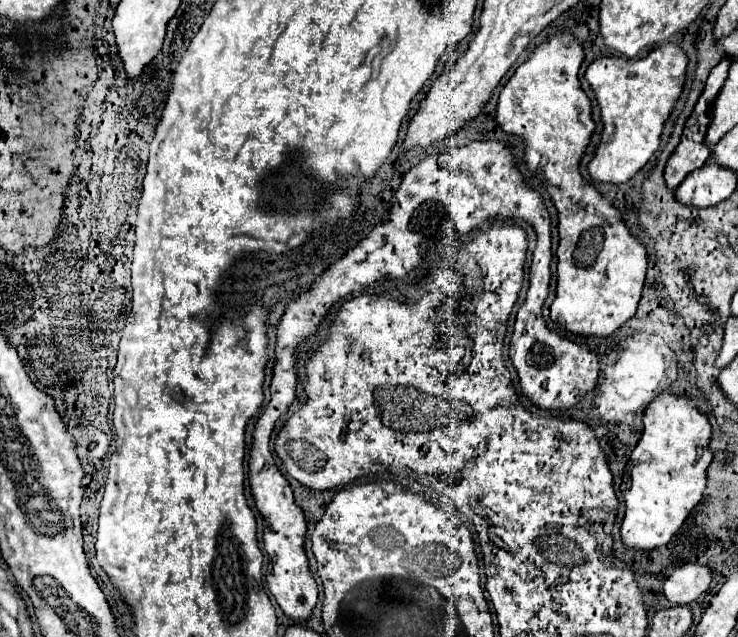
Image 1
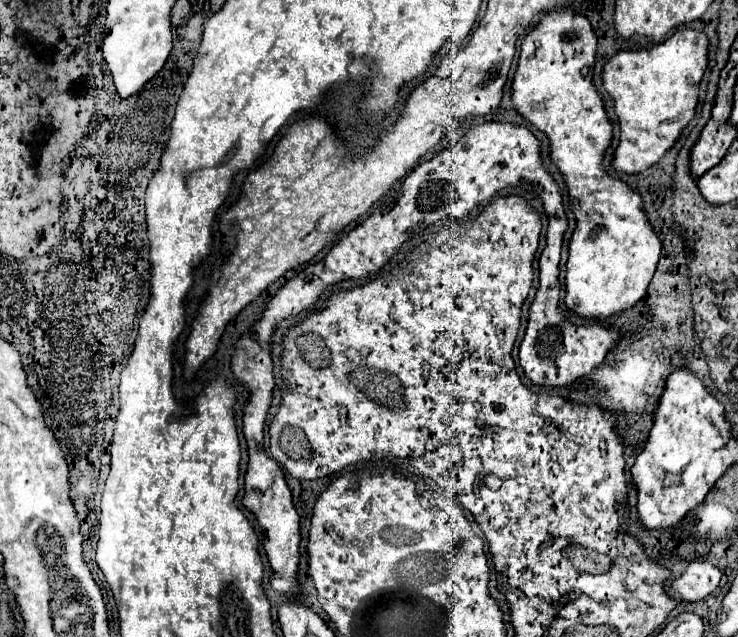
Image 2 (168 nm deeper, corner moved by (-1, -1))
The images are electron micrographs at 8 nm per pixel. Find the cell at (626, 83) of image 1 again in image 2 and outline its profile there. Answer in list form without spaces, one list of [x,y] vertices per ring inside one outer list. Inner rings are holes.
[[[677,30],[671,38],[665,42],[645,48],[645,50],[635,50],[635,52],[619,52],[615,54],[601,72],[601,80],[605,90],[609,92],[613,100],[615,114],[619,118],[621,126],[621,138],[619,146],[615,148],[613,154],[613,168],[623,174],[639,174],[653,166],[681,136],[681,130],[689,124],[689,120],[695,114],[697,106],[697,86],[703,78],[703,72],[707,68],[707,36],[697,30]]]

